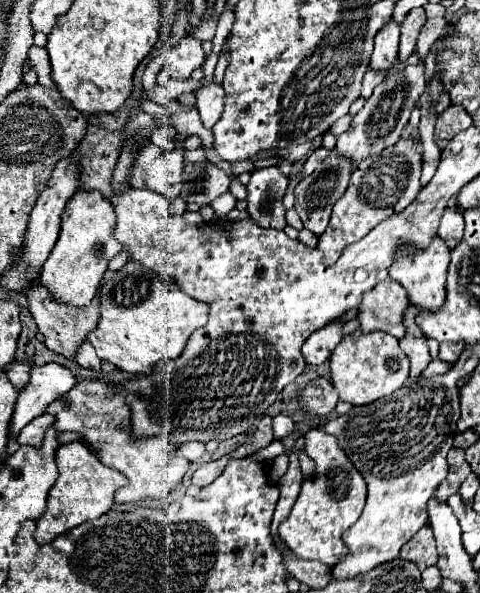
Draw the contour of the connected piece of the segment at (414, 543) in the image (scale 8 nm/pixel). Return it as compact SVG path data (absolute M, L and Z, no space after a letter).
M424 525L424 527L402 547L400 559L416 563L420 571L424 571L426 567L436 565L438 553L436 553L436 543L434 543L434 535L432 535L430 525Z

